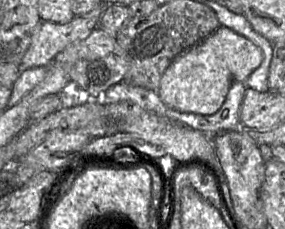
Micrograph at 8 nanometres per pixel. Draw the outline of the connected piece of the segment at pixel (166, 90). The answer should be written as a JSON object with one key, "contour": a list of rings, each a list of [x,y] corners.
{"contour":[[[220,26],[207,38],[179,54],[161,77],[157,93],[169,108],[184,113],[212,115],[223,105],[230,87],[244,83],[261,65],[262,50],[246,37]]]}

